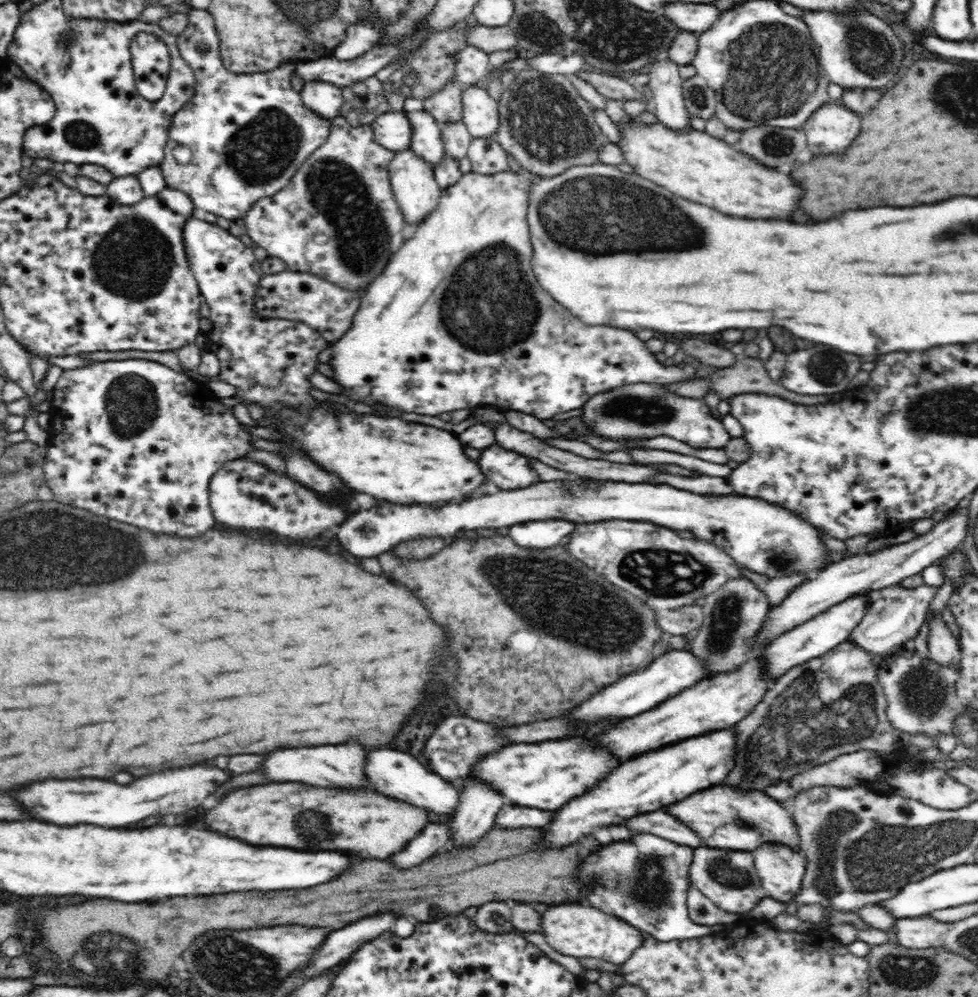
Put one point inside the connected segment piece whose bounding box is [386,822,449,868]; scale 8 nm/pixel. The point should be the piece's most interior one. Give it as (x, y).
(434, 837)

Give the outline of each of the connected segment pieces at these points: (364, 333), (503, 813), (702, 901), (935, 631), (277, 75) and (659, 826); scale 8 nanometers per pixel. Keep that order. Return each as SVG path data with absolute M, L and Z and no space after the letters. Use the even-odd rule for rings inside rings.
M521 169L518 174L508 170L506 172L499 172L496 174L478 174L476 172L470 171L469 173L463 174L460 180L456 184L450 185L448 188L443 189L442 195L438 204L438 207L432 212L422 223L419 224L414 232L412 238L408 238L402 243L402 246L393 254L388 262L387 266L381 275L378 275L369 285L367 285L362 291L362 298L359 309L354 313L352 324L350 325L350 332L346 332L346 336L342 336L340 340L336 340L333 343L329 343L329 348L332 350L333 359L329 362L332 370L334 371L334 382L340 386L342 389L342 394L345 396L345 400L354 400L354 406L358 402L364 402L362 406L366 406L368 402L384 403L384 406L390 406L390 408L396 408L400 412L416 412L416 414L426 414L426 416L439 416L443 412L452 412L453 410L462 410L462 408L476 409L484 405L496 405L498 409L502 411L515 410L516 412L523 412L530 414L539 418L540 420L552 418L555 414L559 412L568 412L569 410L574 410L574 408L581 408L585 402L588 402L589 398L592 398L594 394L598 392L606 392L606 390L614 390L618 386L624 386L624 384L636 384L638 382L646 383L656 383L658 385L667 385L670 383L679 383L680 381L689 381L690 379L695 379L696 376L692 372L682 372L680 368L676 366L666 366L660 362L654 356L654 354L646 348L646 344L632 332L632 330L625 330L622 328L613 328L610 325L589 325L578 317L574 317L568 309L560 306L558 302L554 302L554 298L538 284L538 280L534 278L534 272L532 272L532 244L530 244L530 234L528 234L528 204L530 204L530 194L529 186L531 185L530 180L532 180L534 174L526 172L526 170ZM500 256L506 256L506 258L514 258L516 262L492 262Z
M504 806L494 820L494 826L498 828L540 828L546 826L552 818L552 811L538 810L538 808L526 808L526 806Z
M690 884L688 892L688 912L690 919L704 926L730 923L734 914L718 908L708 897L704 896L694 885Z
M941 612L934 615L929 622L927 646L929 658L936 664L958 668L960 647L956 638L950 633L948 625L941 618Z
M191 7L188 26L177 36L181 57L195 74L195 95L184 107L173 114L167 130L168 142L160 163L166 186L185 192L197 213L212 213L231 221L242 220L246 212L262 198L274 196L296 174L303 163L328 138L331 121L312 112L290 85L296 63L284 63L265 73L230 72L221 59L221 48L215 22L209 10ZM178 145L190 148L190 158L178 162L172 149Z
M662 809L634 816L624 825L634 835L636 833L652 833L662 839L668 839L672 843L691 846L693 849L702 847L700 836L694 829L690 829L681 820Z

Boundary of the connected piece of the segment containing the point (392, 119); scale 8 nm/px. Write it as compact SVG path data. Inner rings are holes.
M391 110L382 113L372 122L374 141L391 151L410 149L412 140L412 123L408 121L406 113Z

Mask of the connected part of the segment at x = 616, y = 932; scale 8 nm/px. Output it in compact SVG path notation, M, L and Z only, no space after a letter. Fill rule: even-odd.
M580 904L554 906L544 914L542 934L548 944L562 955L578 958L599 959L620 966L633 956L642 946L644 934L624 920L604 914L596 908L586 908Z

